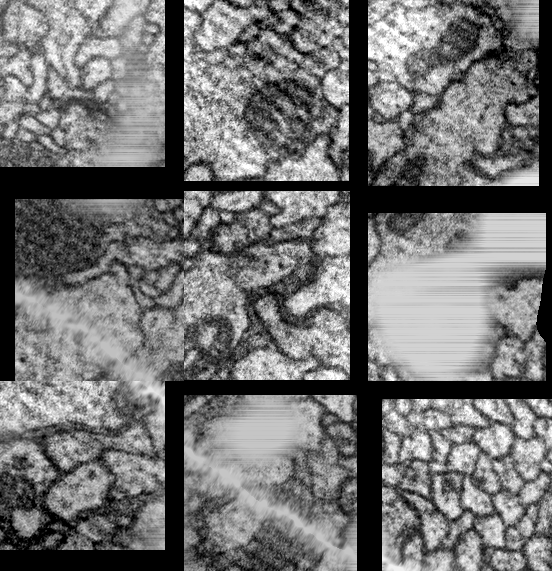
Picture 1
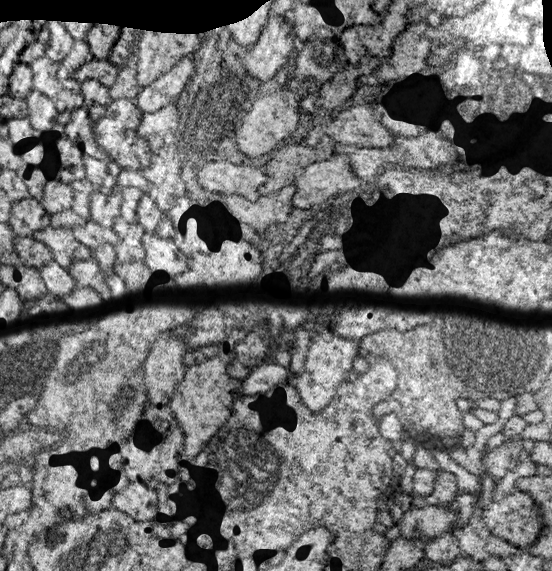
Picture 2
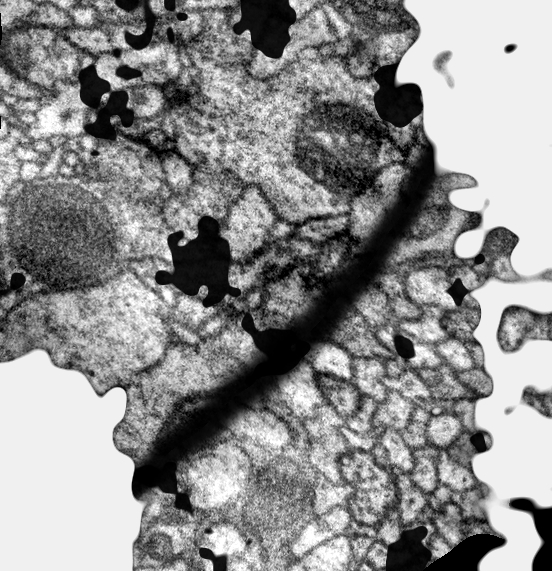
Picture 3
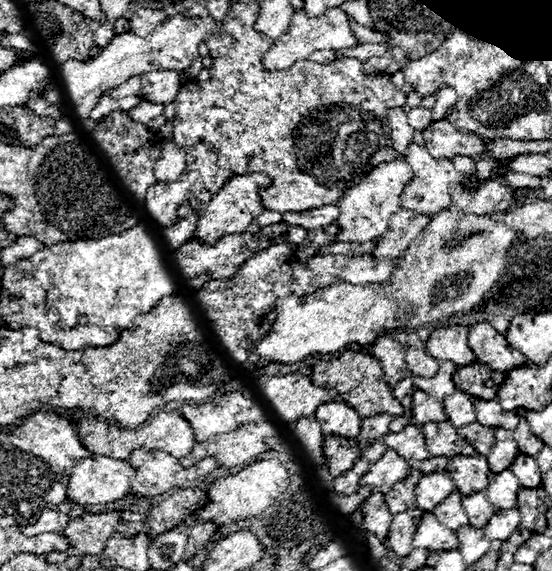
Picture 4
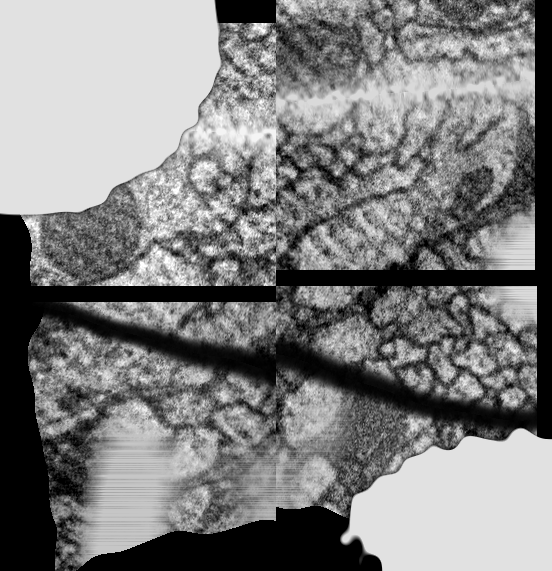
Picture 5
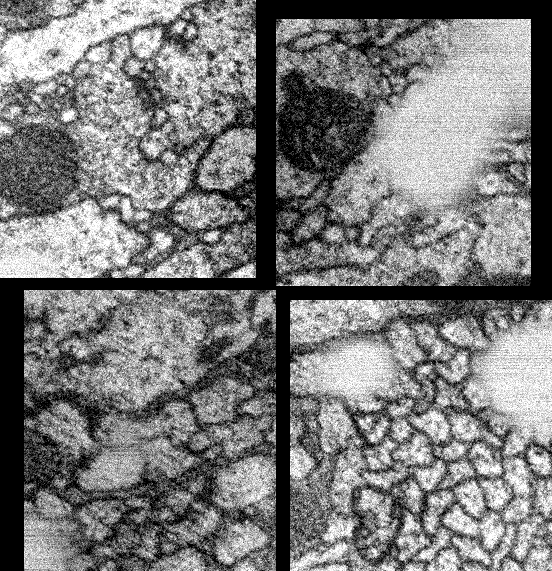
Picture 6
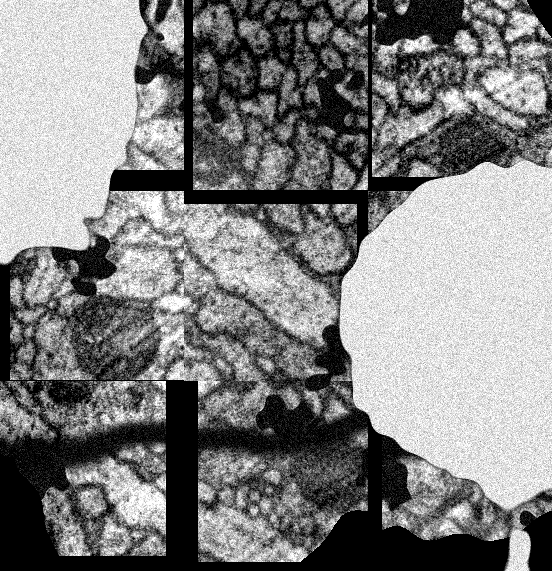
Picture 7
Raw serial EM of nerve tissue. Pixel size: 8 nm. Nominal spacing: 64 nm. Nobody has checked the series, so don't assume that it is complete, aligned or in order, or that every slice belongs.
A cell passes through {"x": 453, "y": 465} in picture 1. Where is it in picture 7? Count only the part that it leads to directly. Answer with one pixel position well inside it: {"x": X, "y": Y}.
{"x": 343, "y": 40}

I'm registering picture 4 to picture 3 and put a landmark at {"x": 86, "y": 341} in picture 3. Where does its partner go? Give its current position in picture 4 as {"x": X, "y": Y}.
{"x": 92, "y": 292}

